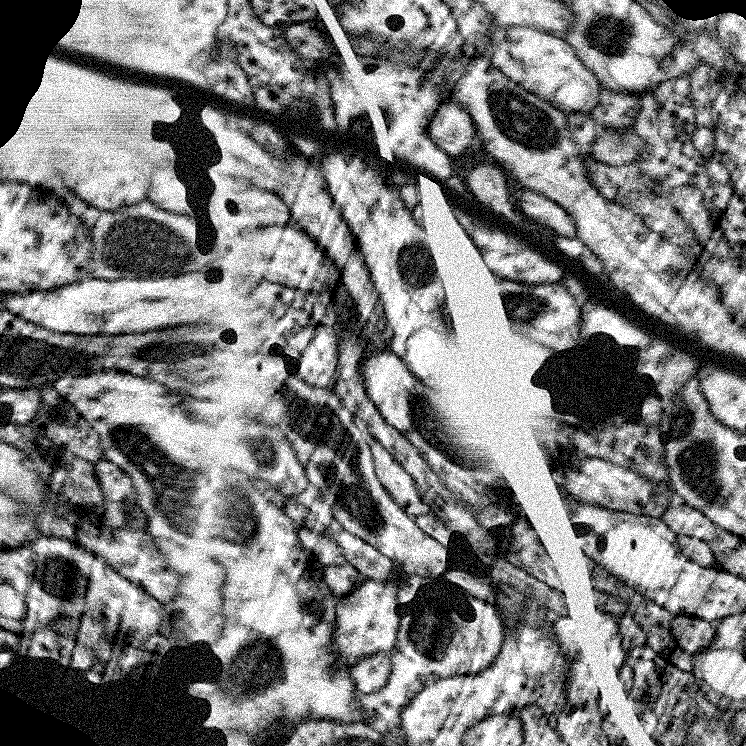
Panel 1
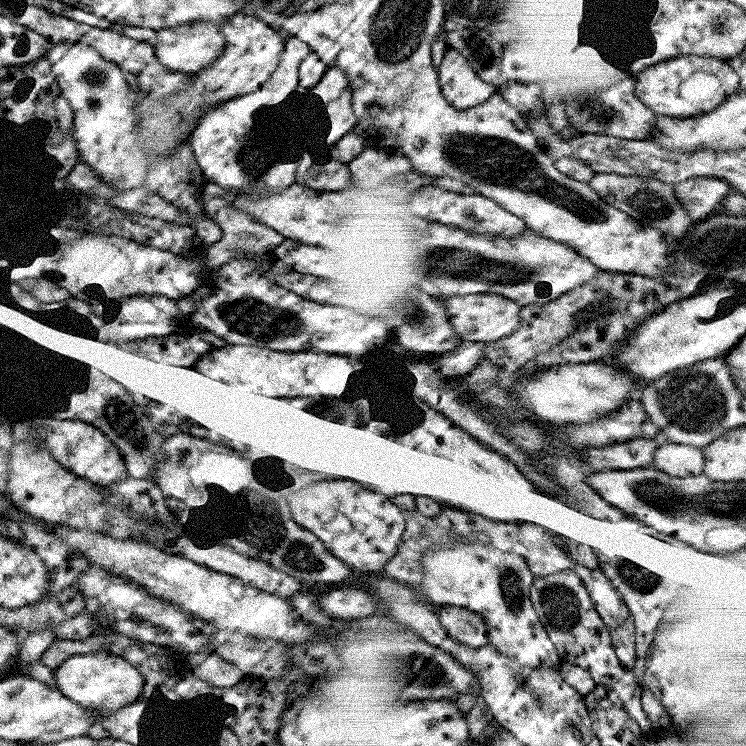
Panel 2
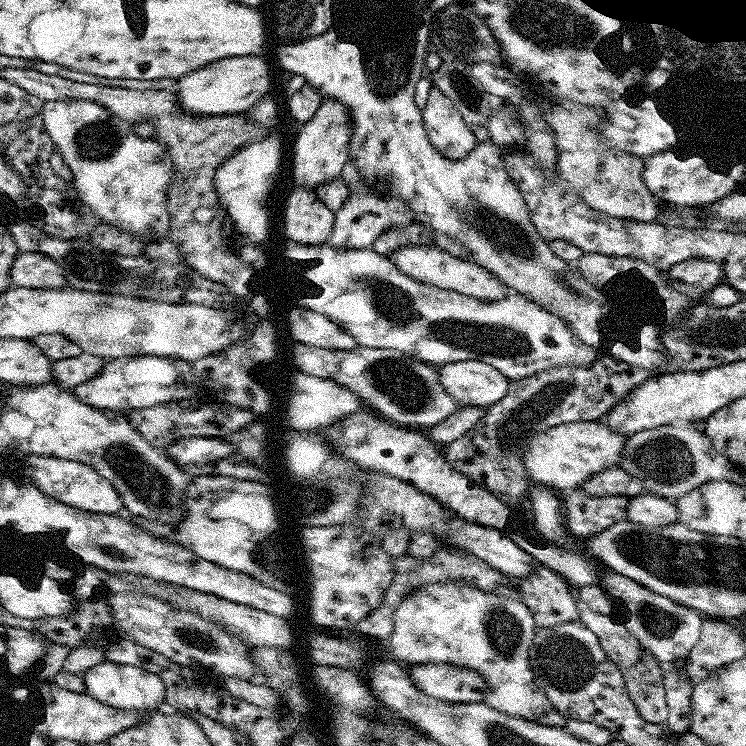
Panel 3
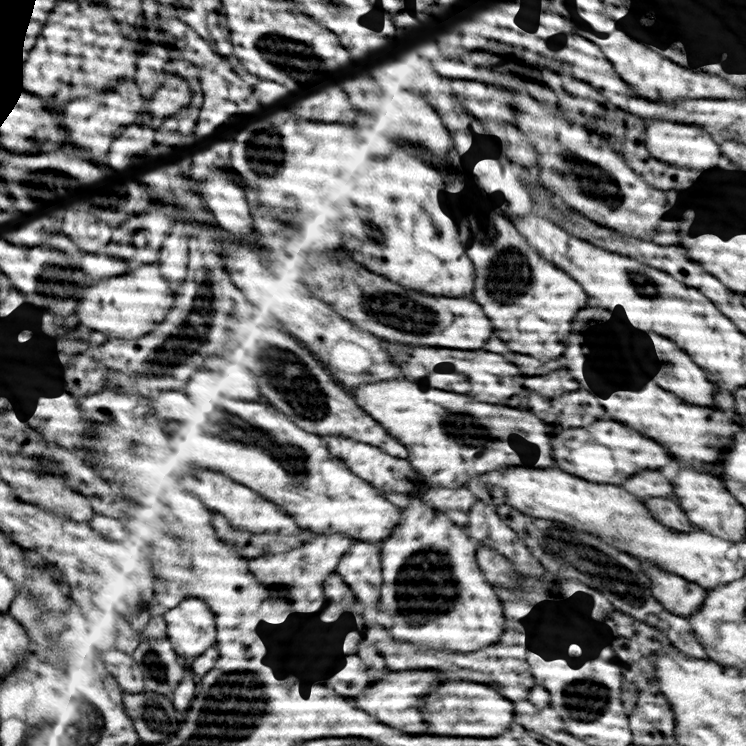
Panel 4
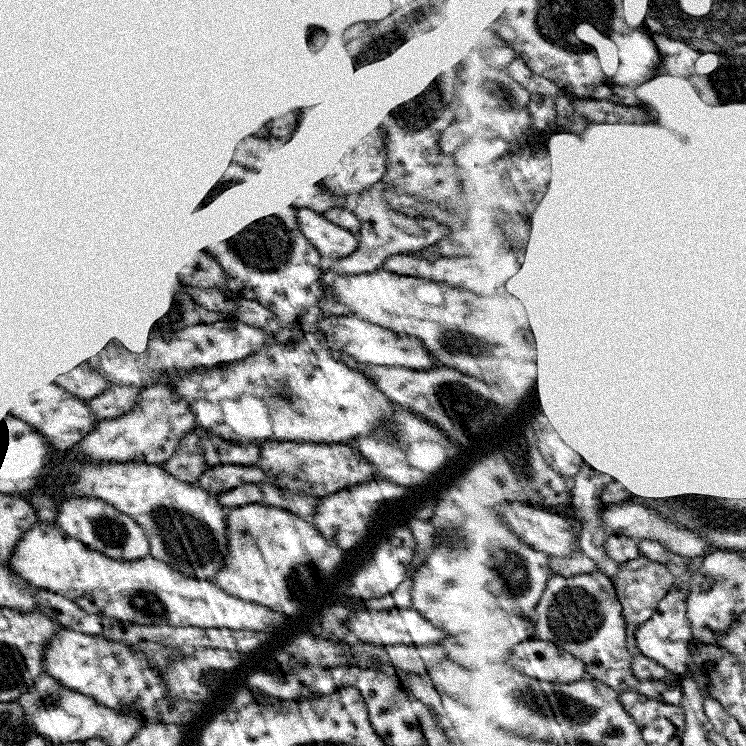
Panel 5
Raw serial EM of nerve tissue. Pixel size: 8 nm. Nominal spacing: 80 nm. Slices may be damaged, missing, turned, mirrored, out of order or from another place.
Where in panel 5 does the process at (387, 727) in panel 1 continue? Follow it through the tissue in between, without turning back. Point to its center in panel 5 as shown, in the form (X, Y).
(257, 236)

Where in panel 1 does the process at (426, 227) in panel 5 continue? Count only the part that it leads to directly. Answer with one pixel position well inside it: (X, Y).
(321, 544)

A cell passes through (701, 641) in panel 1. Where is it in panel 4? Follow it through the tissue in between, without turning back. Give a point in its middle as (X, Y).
(681, 595)

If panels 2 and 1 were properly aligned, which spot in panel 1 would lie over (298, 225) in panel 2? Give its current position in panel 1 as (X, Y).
(401, 524)

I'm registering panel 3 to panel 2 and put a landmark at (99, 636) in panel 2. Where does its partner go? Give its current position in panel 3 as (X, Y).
(118, 648)

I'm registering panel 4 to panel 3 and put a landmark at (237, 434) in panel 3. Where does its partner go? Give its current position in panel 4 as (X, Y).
(527, 394)

